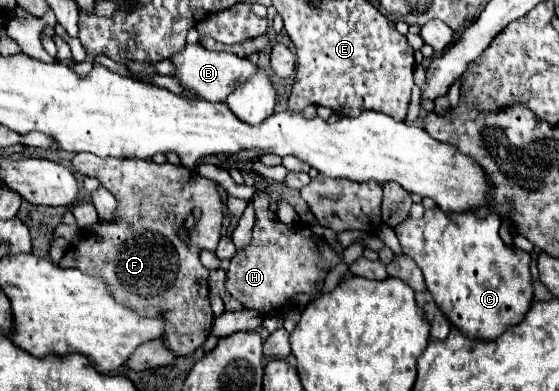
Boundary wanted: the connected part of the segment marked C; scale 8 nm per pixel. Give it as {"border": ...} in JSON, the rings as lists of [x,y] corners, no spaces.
{"border":[[[434,206],[424,212],[422,218],[408,218],[394,228],[402,250],[416,260],[420,266],[426,288],[434,296],[440,310],[448,320],[460,328],[470,338],[496,338],[504,328],[518,324],[530,308],[532,302],[532,276],[530,276],[530,256],[520,248],[510,248],[498,236],[500,216],[488,214],[486,218],[476,216],[474,212],[444,212]]]}

